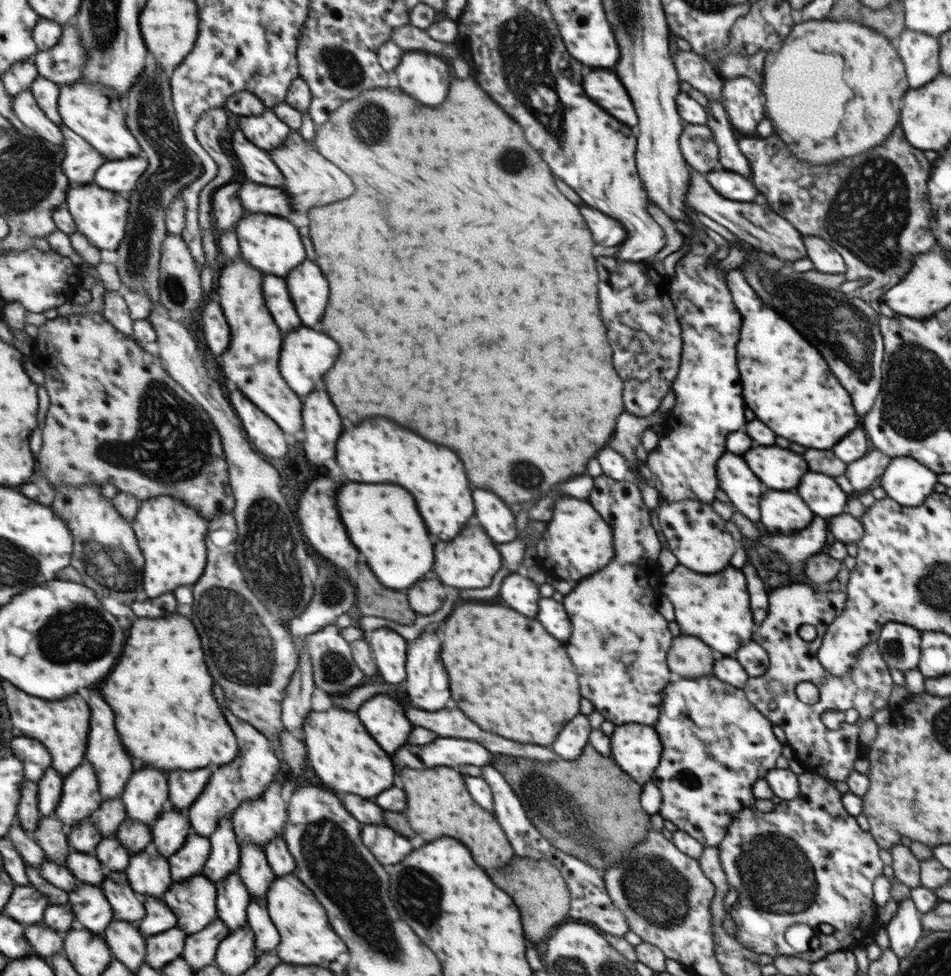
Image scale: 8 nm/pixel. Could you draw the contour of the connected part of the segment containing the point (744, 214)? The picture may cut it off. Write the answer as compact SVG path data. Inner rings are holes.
M692 169L691 188L687 192L687 199L697 212L702 212L708 218L712 218L722 224L735 236L750 243L756 250L764 251L778 259L796 261L807 256L807 250L803 241L803 234L798 232L788 220L774 212L768 204L757 202L740 202L720 196L705 178L704 173Z

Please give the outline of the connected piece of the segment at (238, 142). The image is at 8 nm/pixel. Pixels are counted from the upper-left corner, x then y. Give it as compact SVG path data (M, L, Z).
M235 131L233 148L240 158L243 172L248 176L248 180L266 186L282 186L287 182L287 176L271 153L251 141L244 131Z

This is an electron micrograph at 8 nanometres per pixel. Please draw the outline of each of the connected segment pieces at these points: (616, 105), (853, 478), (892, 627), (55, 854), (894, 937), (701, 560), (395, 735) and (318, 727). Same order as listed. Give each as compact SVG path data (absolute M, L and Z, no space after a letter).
M587 69L584 73L584 90L619 121L635 129L639 124L638 113L627 87L613 70Z
M876 448L864 456L864 460L856 460L846 468L846 478L854 486L854 490L866 490L884 474L884 468L890 463L890 458Z
M887 623L876 641L889 668L897 668L905 673L919 665L921 631L912 625Z
M58 815L44 817L39 824L35 839L47 850L48 858L58 861L61 865L68 865L74 848L71 846L69 834L65 829L65 822Z
M911 898L897 901L897 905L896 914L884 925L884 929L889 936L889 947L903 960L925 931L921 923L921 912Z
M680 500L667 502L660 507L657 520L660 522L661 534L665 544L684 565L696 572L708 575L723 571L730 562L732 554L738 549L734 538L726 532L724 519L711 504L700 500Z
M374 696L366 700L360 708L360 720L368 724L368 732L380 740L380 746L392 754L402 748L412 732L412 724L406 718L404 708L388 698L388 696Z
M332 706L330 712L314 711L307 720L303 738L310 750L311 765L318 776L340 792L358 794L362 798L378 796L382 790L394 786L394 766L390 756L374 742L356 714Z

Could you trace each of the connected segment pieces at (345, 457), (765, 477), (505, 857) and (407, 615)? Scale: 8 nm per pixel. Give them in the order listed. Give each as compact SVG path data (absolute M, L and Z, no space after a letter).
M374 416L350 428L340 440L340 466L348 480L370 484L400 484L416 498L418 510L430 534L452 540L474 514L470 484L460 458L438 444L432 444L408 428L382 416Z
M778 446L752 448L744 454L744 460L750 470L772 490L790 490L798 486L800 476L808 472L808 466L800 454Z
M436 766L428 770L404 768L400 772L400 780L408 796L408 808L404 810L404 814L412 830L420 834L424 840L436 840L440 836L452 836L452 838L464 840L464 844L468 844L468 848L476 852L476 860L480 860L480 864L484 864L486 868L504 866L514 856L513 846L508 844L503 827L496 822L498 818L482 810L472 800L472 796L464 786L462 776L452 768L448 766Z
M360 562L356 588L360 588L357 603L363 616L378 616L398 624L412 624L418 616L407 594L382 586L366 562Z

